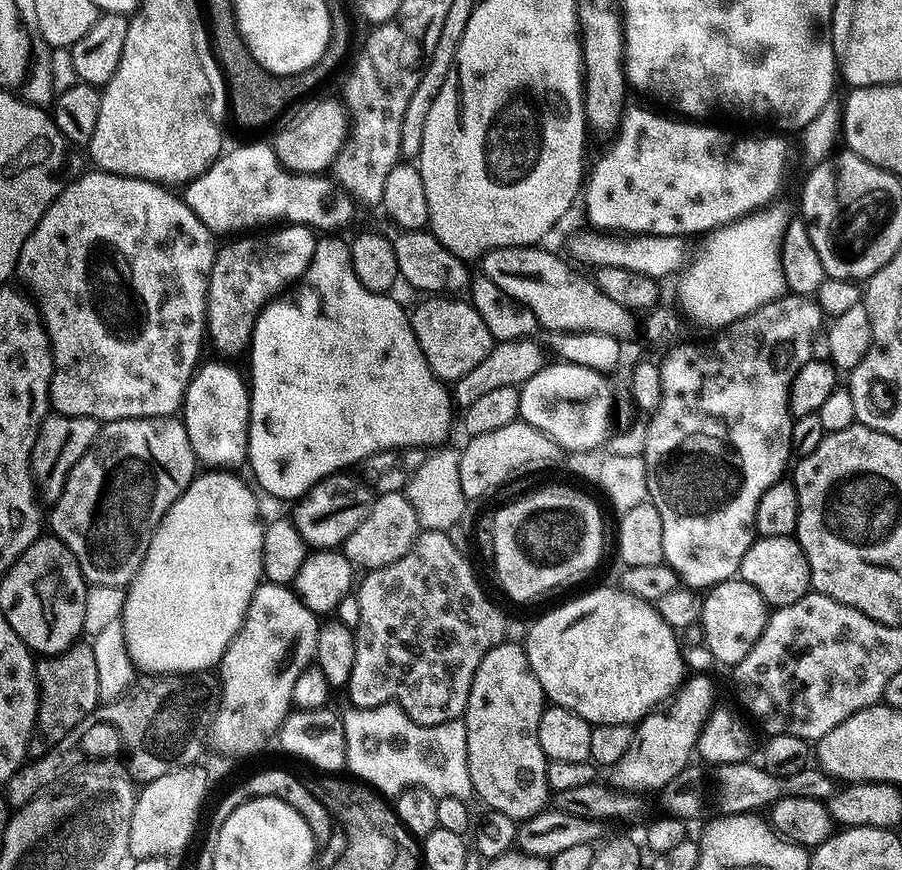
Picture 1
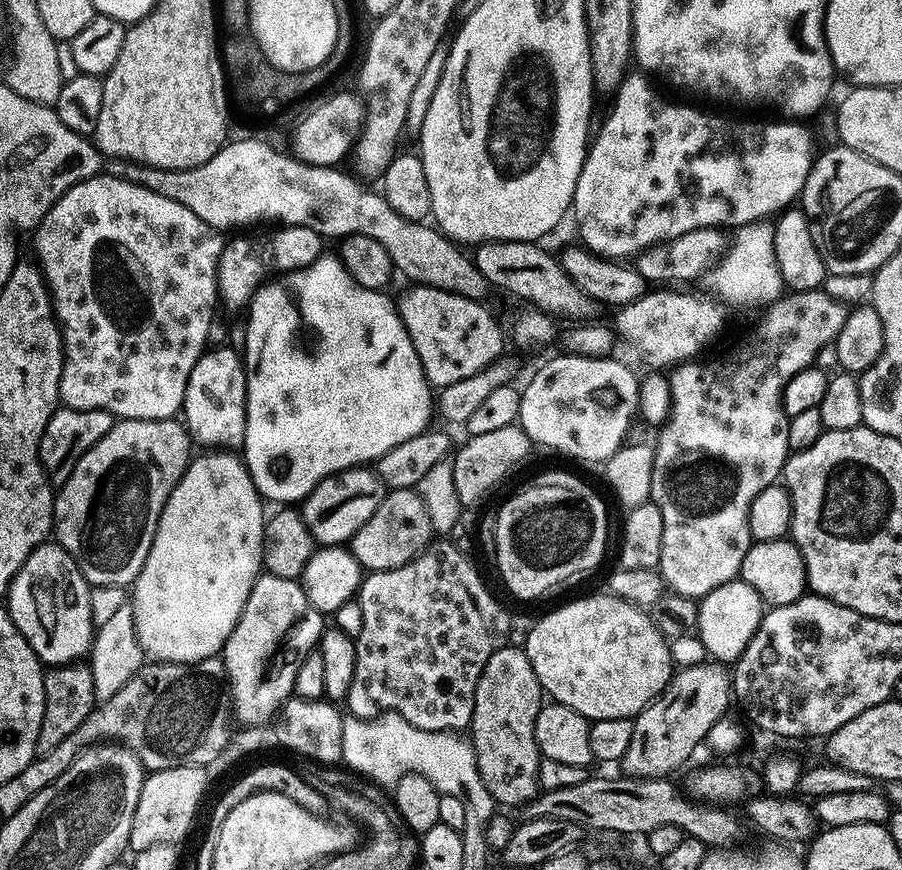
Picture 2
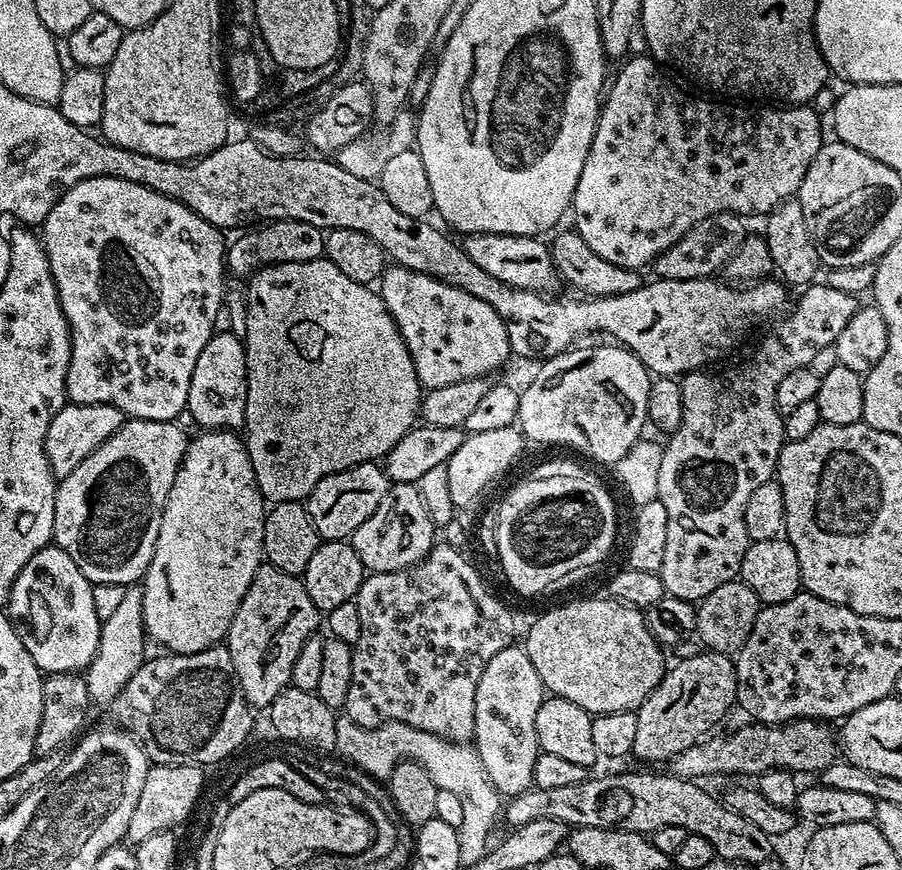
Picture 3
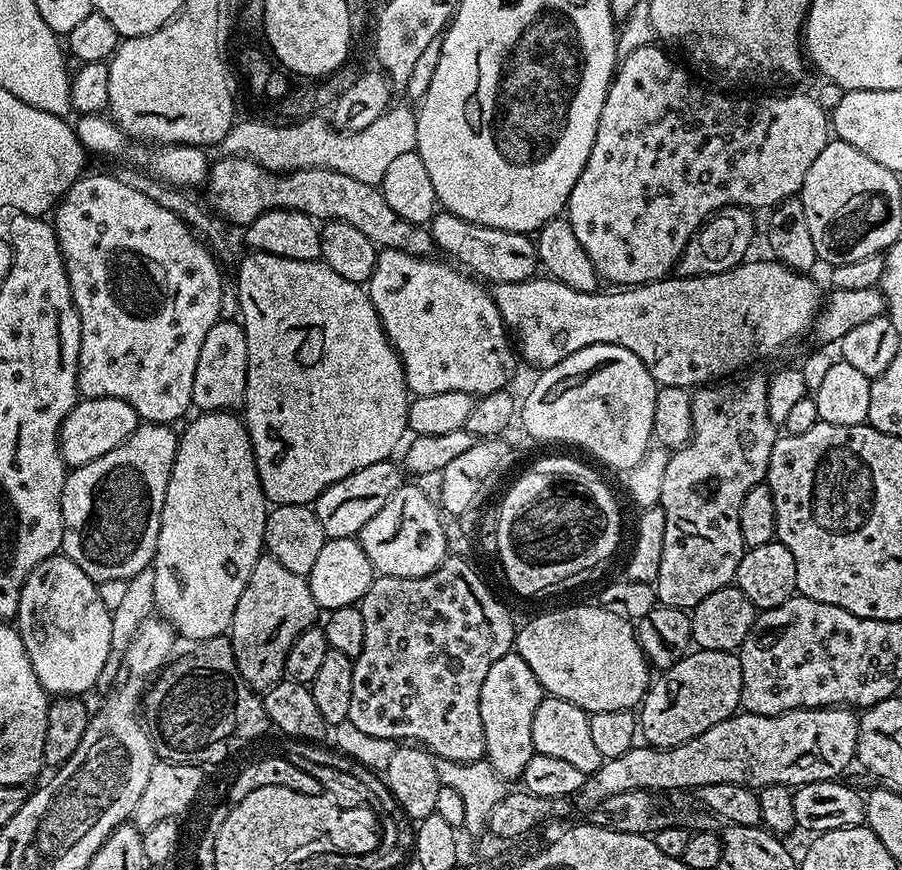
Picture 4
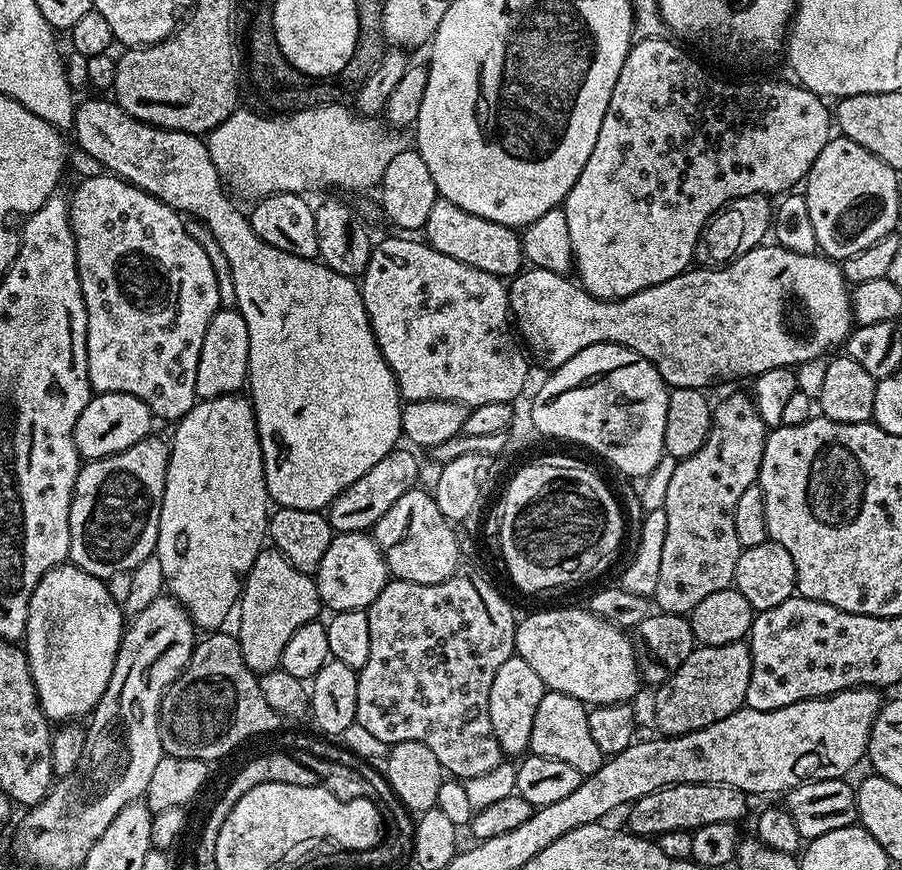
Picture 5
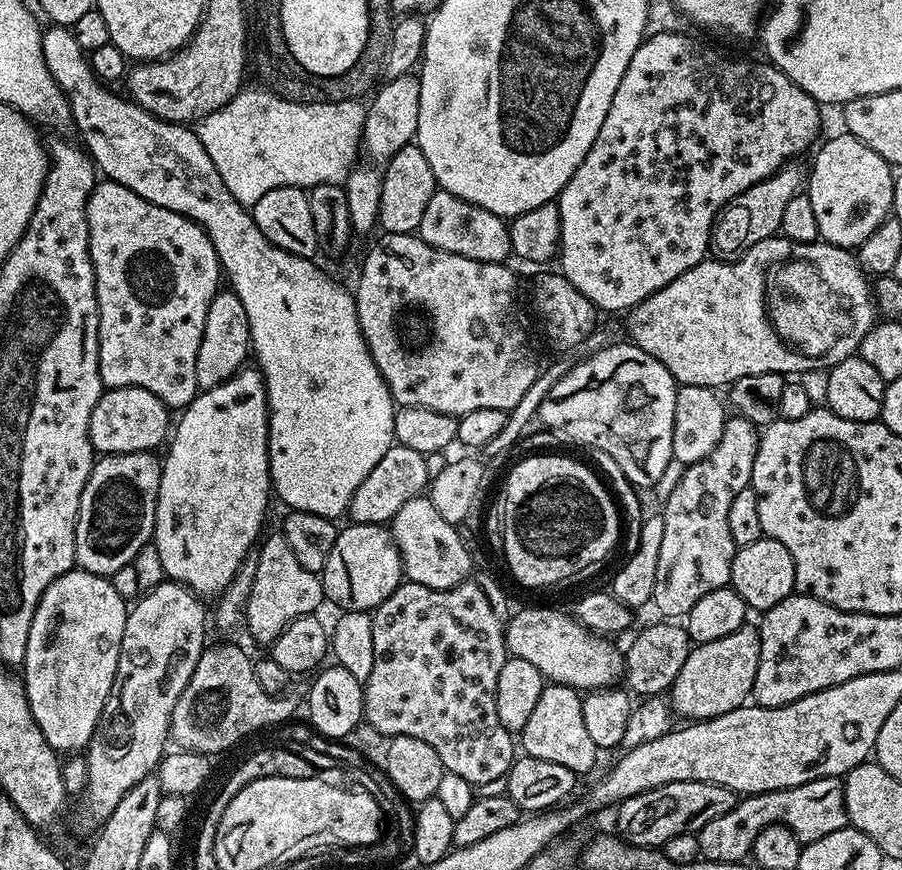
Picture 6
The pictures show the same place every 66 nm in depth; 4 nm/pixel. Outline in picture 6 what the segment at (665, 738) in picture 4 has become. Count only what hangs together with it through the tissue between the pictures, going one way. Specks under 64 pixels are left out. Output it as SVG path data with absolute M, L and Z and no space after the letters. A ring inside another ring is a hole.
M745 626L718 638L714 642L697 644L688 653L678 678L674 678L670 689L670 707L673 713L680 712L688 722L713 720L735 708L749 703L754 686L754 674L758 674L760 657L760 634L755 627Z

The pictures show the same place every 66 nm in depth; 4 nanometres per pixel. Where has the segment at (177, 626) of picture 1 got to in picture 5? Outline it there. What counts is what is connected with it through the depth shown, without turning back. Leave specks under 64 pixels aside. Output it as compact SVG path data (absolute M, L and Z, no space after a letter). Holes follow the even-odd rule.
M244 394L231 396L210 396L197 402L186 415L175 425L176 433L170 439L168 449L168 469L166 470L166 490L162 494L162 510L160 511L160 525L154 555L158 562L162 562L162 574L167 591L172 599L184 605L188 617L200 630L220 630L225 627L228 615L233 615L237 607L240 593L244 591L244 579L248 576L250 566L254 566L254 558L258 558L260 549L265 547L268 534L268 517L270 515L270 501L266 490L264 477L264 463L262 462L262 446L256 429L256 415L252 409L251 399Z

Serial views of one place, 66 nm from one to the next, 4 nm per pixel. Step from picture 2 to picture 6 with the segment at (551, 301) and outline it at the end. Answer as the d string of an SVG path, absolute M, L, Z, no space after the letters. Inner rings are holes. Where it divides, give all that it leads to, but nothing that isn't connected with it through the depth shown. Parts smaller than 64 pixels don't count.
M438 190L422 214L418 235L438 250L462 254L462 258L474 258L474 262L499 264L507 261L512 251L508 226L509 221L505 217L490 214L490 210L482 210L482 206L474 206L454 194Z

